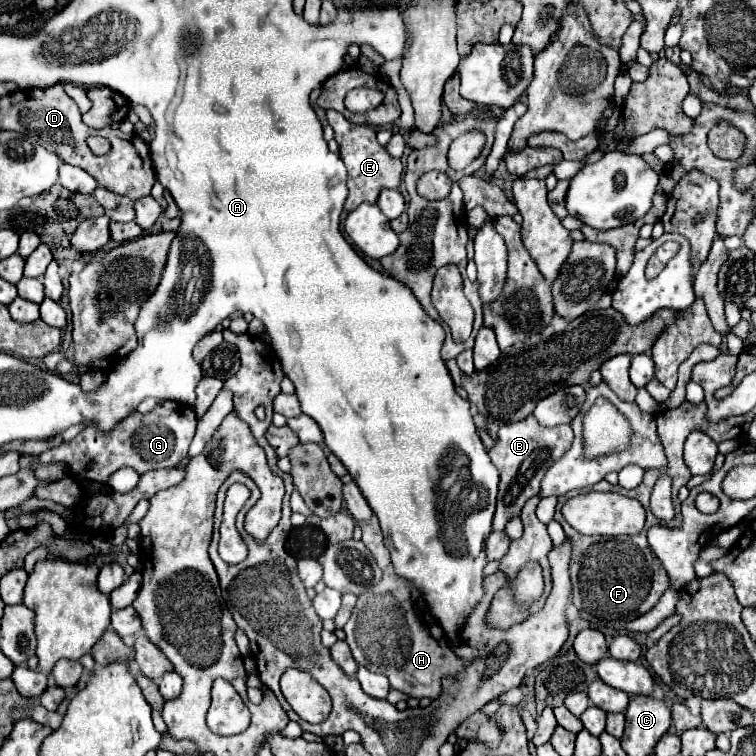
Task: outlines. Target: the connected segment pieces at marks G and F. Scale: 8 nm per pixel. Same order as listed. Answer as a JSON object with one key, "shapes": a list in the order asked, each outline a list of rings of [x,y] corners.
{"shapes":[[[[160,401],[152,413],[132,413],[130,419],[124,419],[124,423],[120,423],[120,427],[116,427],[116,431],[110,431],[108,435],[100,435],[100,431],[96,431],[94,427],[86,427],[70,443],[62,443],[36,457],[22,455],[20,469],[30,469],[30,465],[34,467],[36,463],[64,461],[78,479],[108,479],[120,467],[132,467],[136,473],[174,467],[188,455],[196,423],[198,421],[194,407],[176,401]]],[[[650,469],[645,471],[640,485],[636,489],[624,489],[620,485],[610,485],[608,481],[600,481],[594,487],[586,491],[618,491],[622,495],[638,499],[646,510],[646,521],[644,529],[640,535],[632,537],[588,537],[578,531],[574,531],[566,519],[562,517],[562,505],[572,497],[570,493],[562,495],[558,499],[556,507],[556,521],[564,527],[568,541],[572,545],[572,559],[570,559],[570,579],[572,579],[572,603],[578,607],[580,615],[596,625],[604,627],[614,627],[618,623],[628,623],[646,611],[650,611],[660,597],[664,595],[666,589],[672,587],[666,569],[658,567],[660,563],[656,561],[656,555],[652,553],[647,541],[647,531],[656,523],[656,517],[652,515],[650,509],[650,497],[654,483],[658,481],[660,471]]]]}

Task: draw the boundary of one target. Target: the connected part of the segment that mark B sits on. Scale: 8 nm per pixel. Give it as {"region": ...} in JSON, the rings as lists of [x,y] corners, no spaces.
{"region":[[[530,415],[518,423],[512,425],[502,425],[498,431],[498,441],[496,445],[488,451],[492,463],[496,465],[496,469],[500,471],[500,491],[498,491],[498,505],[496,505],[496,513],[494,513],[494,523],[492,529],[494,531],[504,531],[506,523],[512,517],[518,517],[524,503],[540,493],[540,481],[544,477],[544,473],[548,471],[548,467],[558,461],[564,451],[568,451],[568,447],[572,445],[574,433],[570,425],[564,427],[540,427],[536,423],[536,419]]]}

